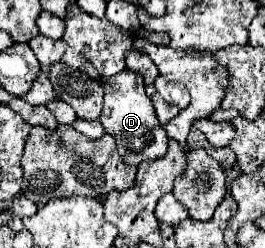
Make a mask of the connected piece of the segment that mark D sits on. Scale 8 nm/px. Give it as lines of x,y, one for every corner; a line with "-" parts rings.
122,70
104,84
104,94
106,96
100,122
104,130
116,138
116,148
122,156
122,162
128,166
138,166
142,162
162,158
168,148
168,136
154,116
154,106
144,92
142,76
130,70

